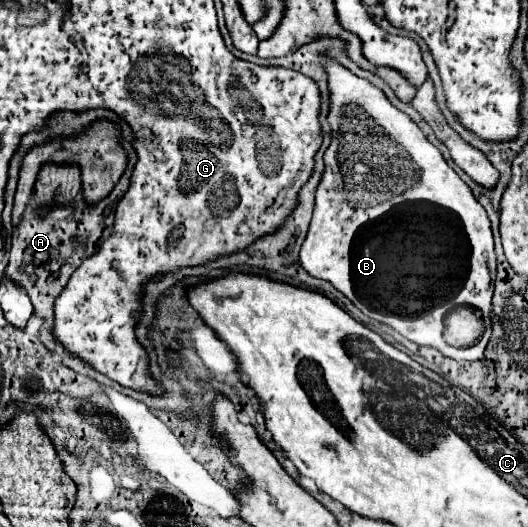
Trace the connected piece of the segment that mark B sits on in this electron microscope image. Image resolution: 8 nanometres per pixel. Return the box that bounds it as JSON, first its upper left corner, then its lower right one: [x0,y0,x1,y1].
[299,60,497,362]

